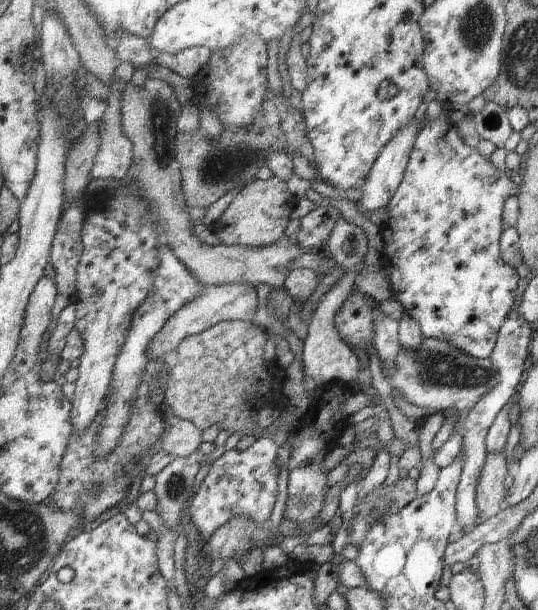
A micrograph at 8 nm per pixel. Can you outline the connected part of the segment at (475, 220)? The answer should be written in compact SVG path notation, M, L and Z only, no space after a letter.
M435 119L426 126L421 124L419 132L414 138L414 142L409 152L408 162L395 195L389 200L386 207L389 211L389 219L387 222L379 226L381 237L383 240L383 251L380 256L379 267L387 271L387 278L390 283L392 293L391 299L399 302L404 309L406 316L412 317L419 326L423 338L431 338L439 341L445 340L455 349L465 352L468 356L475 359L489 359L493 351L497 330L504 322L506 315L510 312L511 306L514 304L514 290L516 289L518 275L516 270L503 263L498 248L498 239L502 232L502 205L507 196L517 195L517 180L506 178L504 172L500 172L493 168L487 159L483 159L475 149L465 147L458 138L454 128L444 132L441 127L443 122Z

